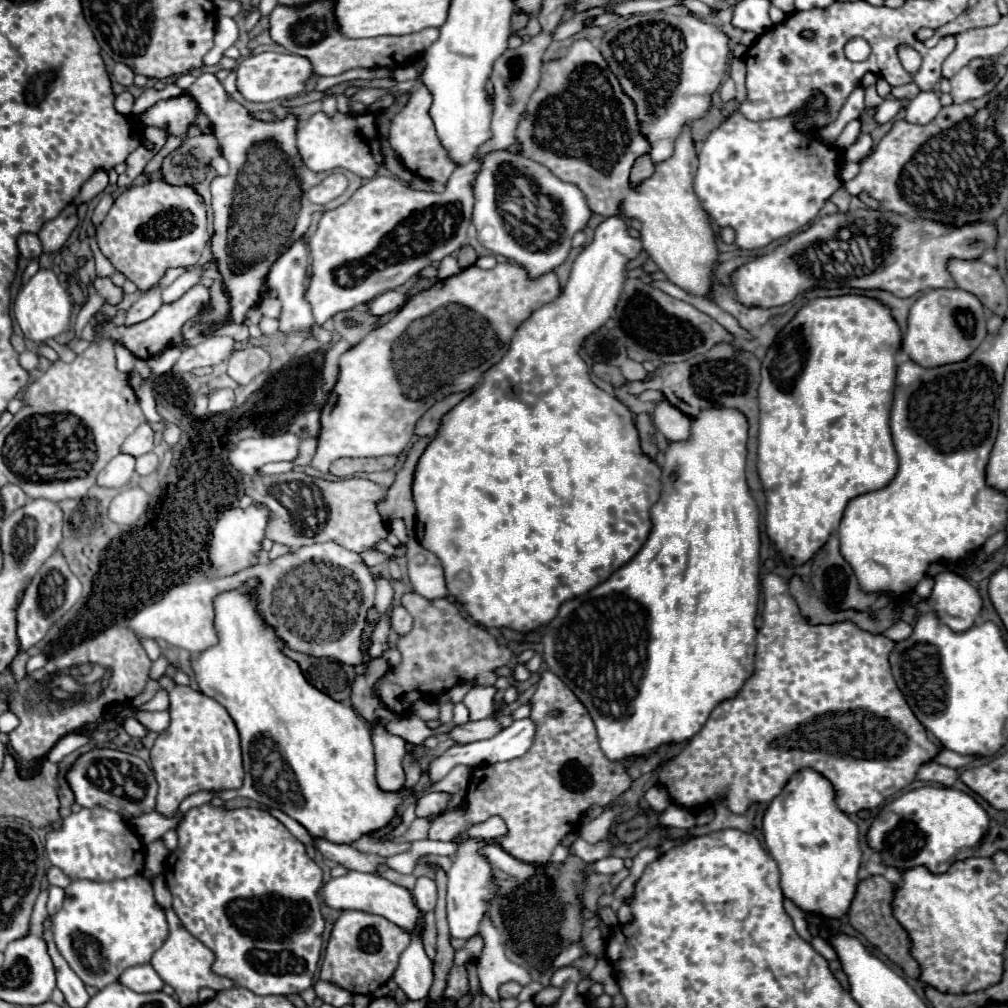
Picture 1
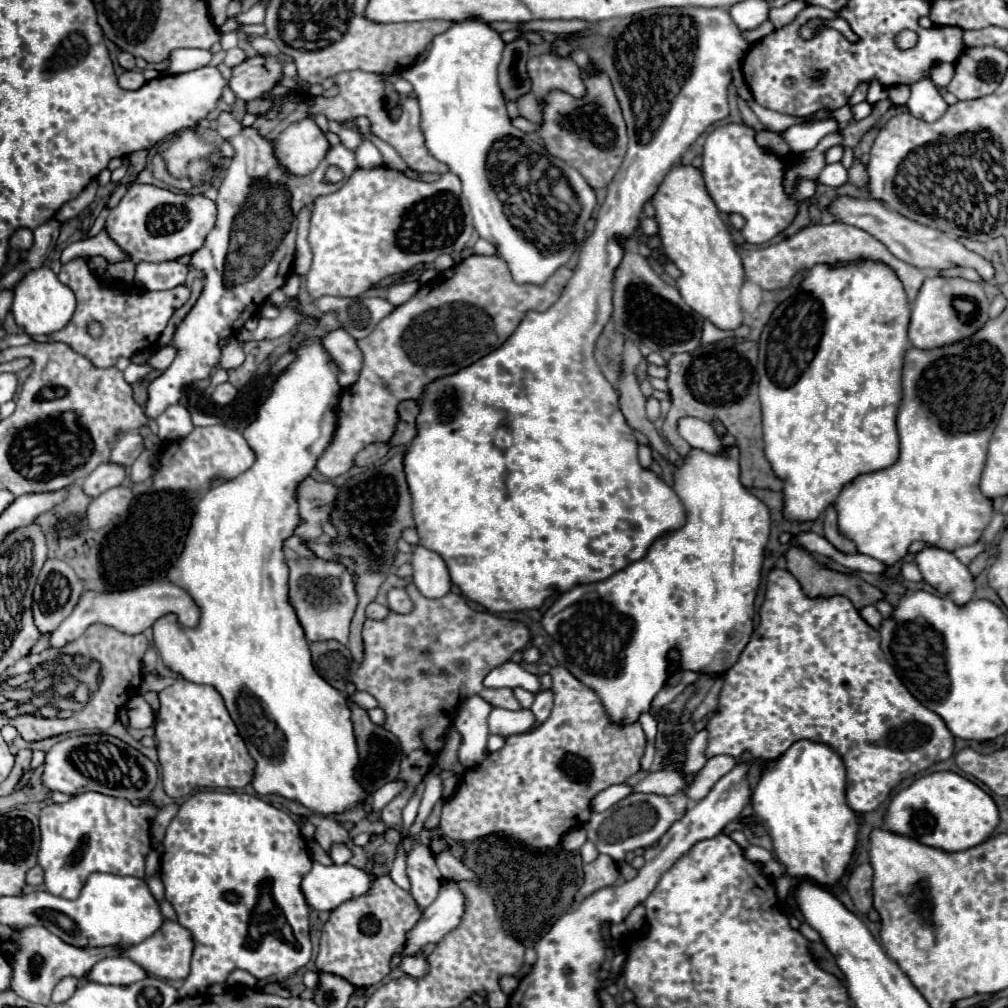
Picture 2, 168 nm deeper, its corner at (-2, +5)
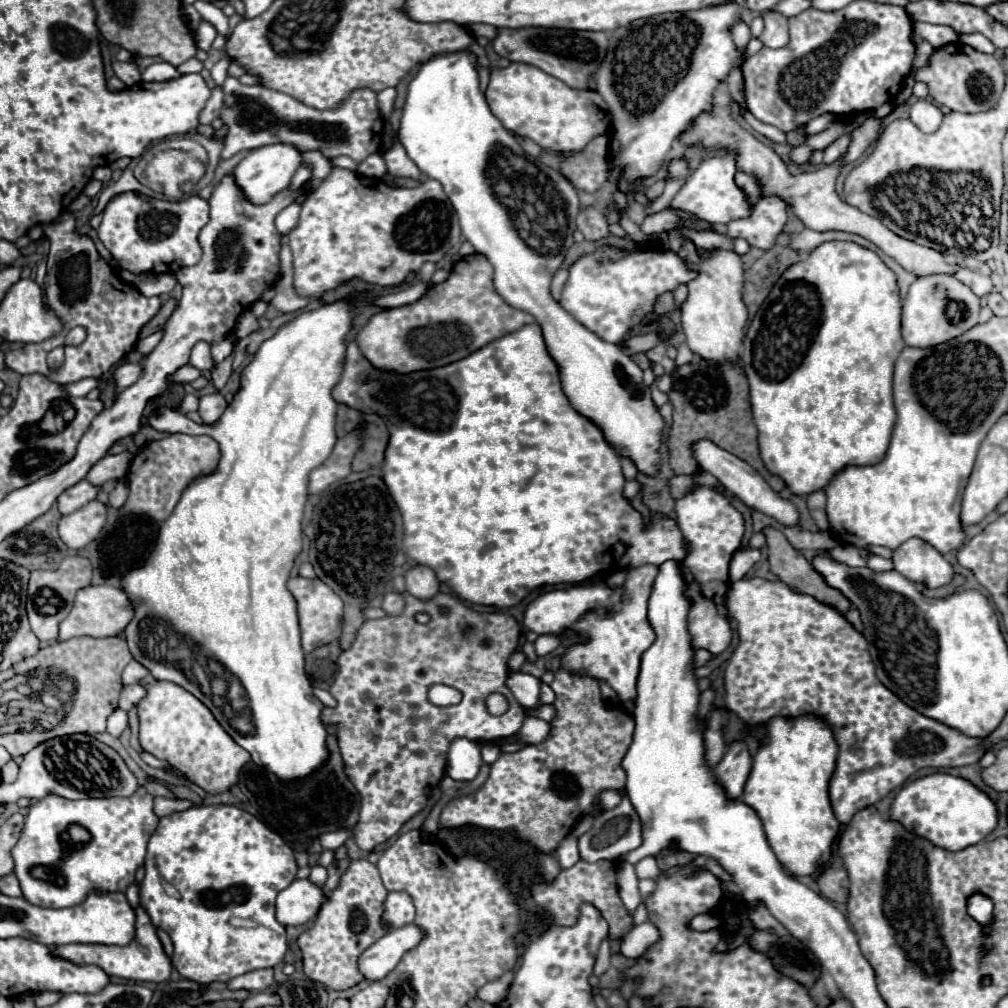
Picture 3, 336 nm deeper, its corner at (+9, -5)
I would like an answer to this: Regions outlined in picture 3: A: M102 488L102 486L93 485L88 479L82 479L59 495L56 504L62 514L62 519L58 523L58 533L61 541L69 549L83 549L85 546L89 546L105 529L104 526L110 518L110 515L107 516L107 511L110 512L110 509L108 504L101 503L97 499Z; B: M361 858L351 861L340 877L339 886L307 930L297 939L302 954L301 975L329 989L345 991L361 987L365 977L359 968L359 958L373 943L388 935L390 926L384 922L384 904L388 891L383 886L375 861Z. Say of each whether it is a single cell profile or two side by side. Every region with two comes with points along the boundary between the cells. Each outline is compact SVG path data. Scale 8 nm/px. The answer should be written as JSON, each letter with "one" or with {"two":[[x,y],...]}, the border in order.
{"A":{"two":[[96,499],[90,500],[62,516]]},"B":"one"}

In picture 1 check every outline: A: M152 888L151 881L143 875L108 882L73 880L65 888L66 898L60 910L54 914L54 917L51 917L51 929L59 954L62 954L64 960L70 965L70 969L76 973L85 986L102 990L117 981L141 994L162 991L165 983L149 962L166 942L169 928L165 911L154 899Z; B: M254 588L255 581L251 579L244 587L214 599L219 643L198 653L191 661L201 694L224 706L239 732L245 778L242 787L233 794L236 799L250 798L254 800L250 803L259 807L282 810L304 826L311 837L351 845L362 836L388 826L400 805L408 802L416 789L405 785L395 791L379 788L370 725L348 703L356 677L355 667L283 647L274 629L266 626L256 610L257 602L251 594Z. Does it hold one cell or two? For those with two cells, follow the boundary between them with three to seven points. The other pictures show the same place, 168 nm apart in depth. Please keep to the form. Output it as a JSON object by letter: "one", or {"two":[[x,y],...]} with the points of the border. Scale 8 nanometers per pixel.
{"A":{"two":[[149,963],[128,967],[118,977],[117,981]]},"B":{"two":[[283,647],[280,650],[297,664],[303,676],[310,683],[337,701],[347,703]]}}

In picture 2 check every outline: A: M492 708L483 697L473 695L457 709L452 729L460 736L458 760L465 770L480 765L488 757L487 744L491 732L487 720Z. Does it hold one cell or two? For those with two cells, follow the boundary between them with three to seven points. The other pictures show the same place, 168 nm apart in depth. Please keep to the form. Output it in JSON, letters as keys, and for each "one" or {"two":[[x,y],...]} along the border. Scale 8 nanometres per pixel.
{"A":"one"}

